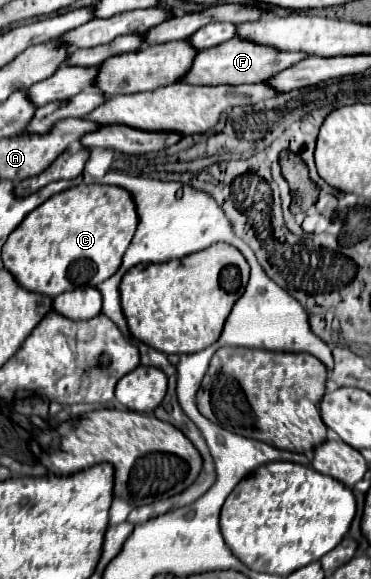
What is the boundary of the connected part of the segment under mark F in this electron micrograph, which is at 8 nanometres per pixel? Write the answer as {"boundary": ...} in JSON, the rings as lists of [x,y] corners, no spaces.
{"boundary":[[[233,37],[231,41],[225,41],[223,45],[215,45],[215,49],[199,51],[195,57],[195,63],[193,63],[191,71],[185,75],[183,83],[191,83],[191,85],[257,83],[257,81],[275,77],[275,73],[281,73],[283,69],[299,63],[305,57],[307,57],[305,53],[281,53],[279,49],[271,49],[269,45],[259,45],[259,43],[247,41],[243,37]]]}

